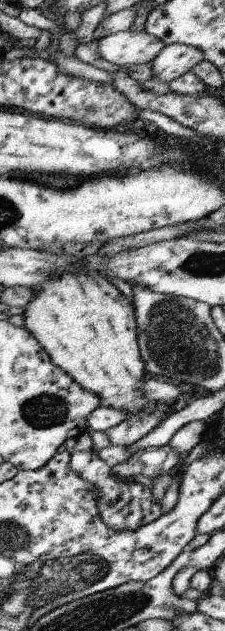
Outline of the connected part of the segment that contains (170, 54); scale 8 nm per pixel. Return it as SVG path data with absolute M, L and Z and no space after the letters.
M168 44L150 61L152 78L170 83L203 61L202 53L190 45Z

